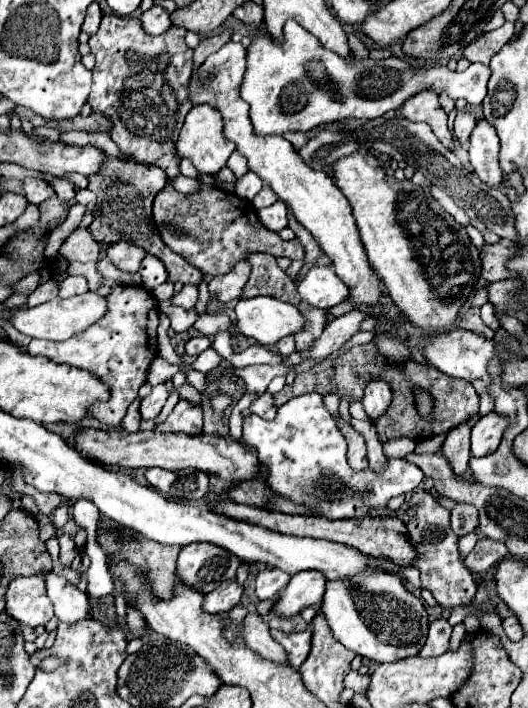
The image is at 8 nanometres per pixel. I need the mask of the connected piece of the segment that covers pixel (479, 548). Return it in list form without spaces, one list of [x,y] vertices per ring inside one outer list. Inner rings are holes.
[[[480,539],[476,547],[466,555],[464,565],[476,575],[484,575],[486,569],[490,569],[490,565],[494,565],[500,557],[506,557],[506,555],[508,555],[508,549],[504,543],[492,541],[492,539]]]

